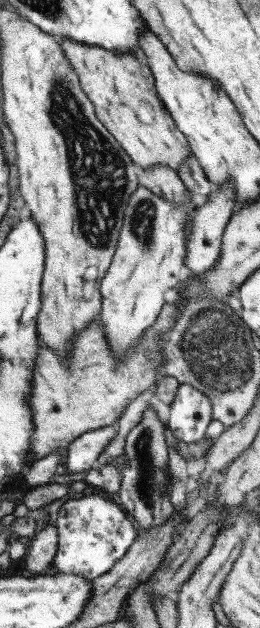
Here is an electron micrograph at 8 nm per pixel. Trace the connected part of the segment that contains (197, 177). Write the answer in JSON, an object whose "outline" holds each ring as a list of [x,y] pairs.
{"outline":[[[191,153],[177,168],[177,175],[190,192],[193,208],[202,206],[206,202],[208,193],[216,187],[211,180],[208,180]]]}

